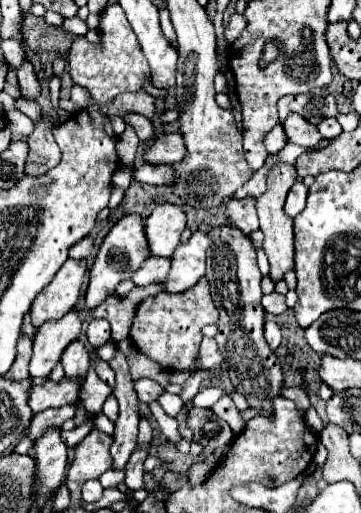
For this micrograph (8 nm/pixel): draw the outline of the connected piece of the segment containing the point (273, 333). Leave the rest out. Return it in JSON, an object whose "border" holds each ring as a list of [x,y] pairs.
{"border":[[[266,320],[264,338],[266,338],[270,350],[276,350],[280,346],[280,326],[276,322],[272,322],[272,320]]]}

